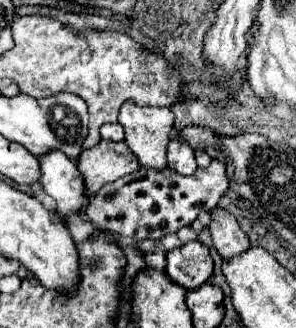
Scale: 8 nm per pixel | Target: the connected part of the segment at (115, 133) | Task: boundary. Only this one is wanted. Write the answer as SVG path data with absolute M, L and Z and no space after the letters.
M119 122L117 124L103 124L101 126L101 136L103 136L103 140L119 142L119 140L123 140L123 128L121 128Z

